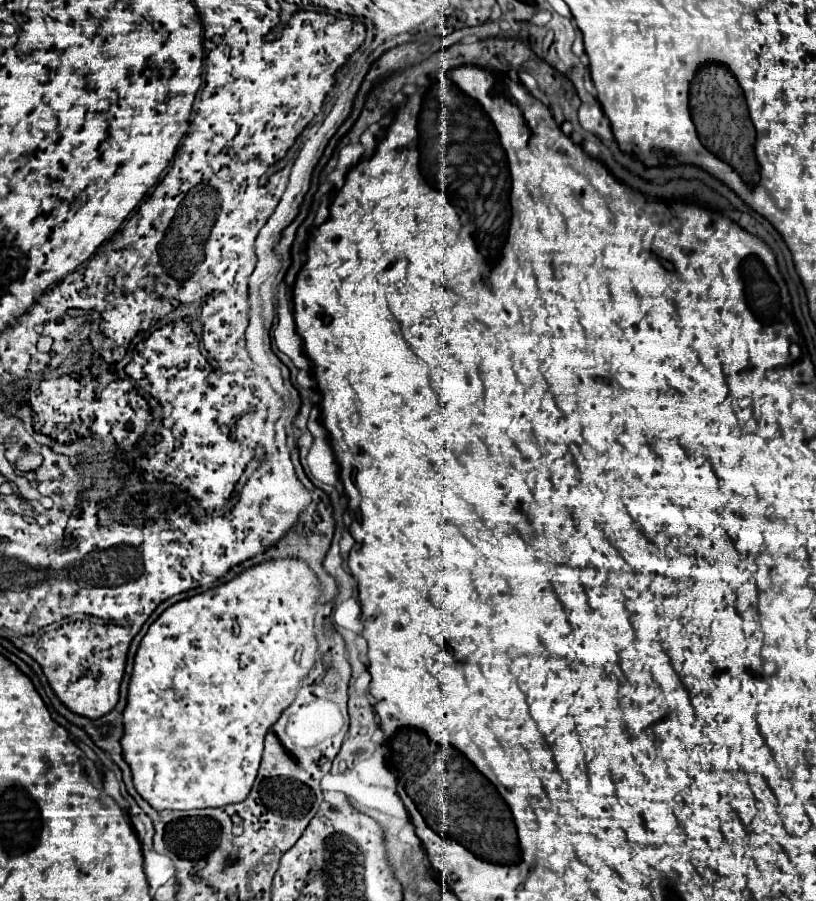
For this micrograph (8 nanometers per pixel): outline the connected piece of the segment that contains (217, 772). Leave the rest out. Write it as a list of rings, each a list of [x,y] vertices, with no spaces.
[[[282,557],[282,559],[270,559],[264,563],[258,563],[240,575],[236,575],[232,581],[222,583],[218,587],[212,587],[200,595],[194,595],[190,599],[178,601],[176,605],[168,607],[148,629],[144,635],[136,659],[134,669],[128,685],[128,703],[122,715],[124,735],[120,739],[122,743],[122,757],[132,769],[134,787],[140,793],[144,801],[148,801],[156,811],[164,809],[204,809],[204,807],[224,807],[230,803],[240,803],[248,797],[252,783],[258,775],[262,749],[264,749],[264,737],[270,731],[270,727],[278,721],[280,713],[294,701],[296,691],[308,671],[314,667],[314,655],[318,649],[318,643],[314,639],[314,615],[320,599],[320,581],[318,575],[304,563],[294,557]]]

